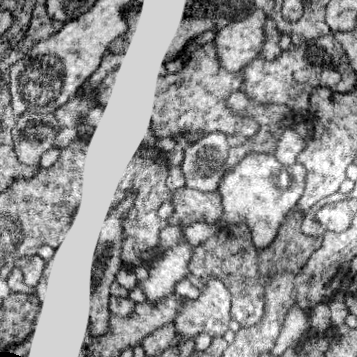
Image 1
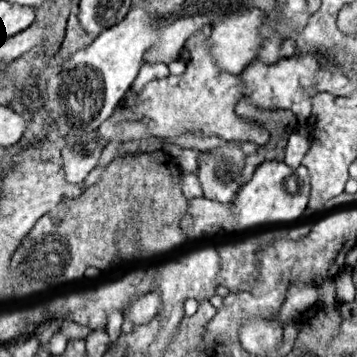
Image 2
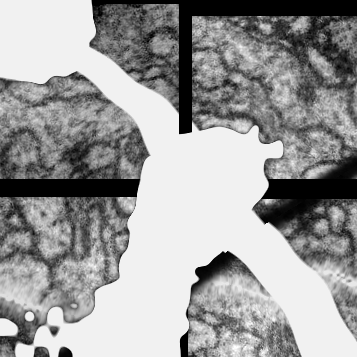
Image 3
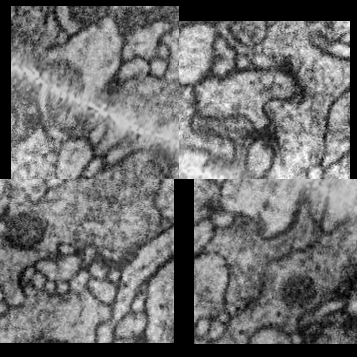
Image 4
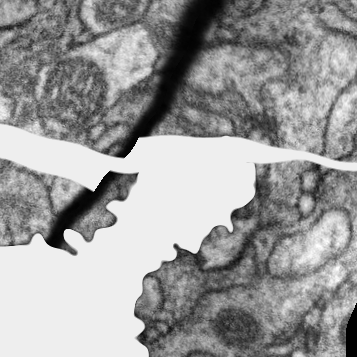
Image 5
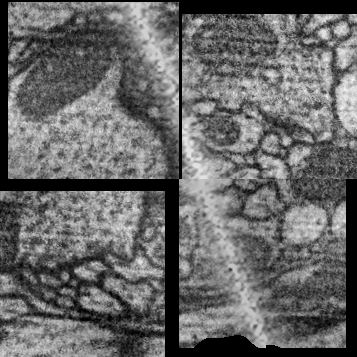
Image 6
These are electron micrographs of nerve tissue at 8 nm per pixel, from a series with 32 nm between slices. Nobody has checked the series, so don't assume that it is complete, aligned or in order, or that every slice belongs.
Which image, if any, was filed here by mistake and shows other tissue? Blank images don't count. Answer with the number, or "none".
6

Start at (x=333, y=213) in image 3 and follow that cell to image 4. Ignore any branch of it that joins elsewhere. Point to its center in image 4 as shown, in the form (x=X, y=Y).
(x=107, y=291)

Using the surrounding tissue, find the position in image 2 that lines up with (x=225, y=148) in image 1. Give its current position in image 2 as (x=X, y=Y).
(x=242, y=158)

